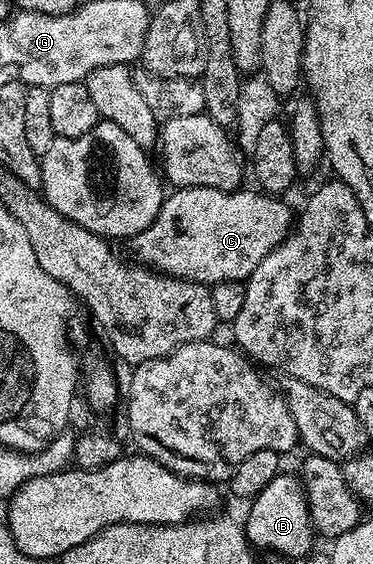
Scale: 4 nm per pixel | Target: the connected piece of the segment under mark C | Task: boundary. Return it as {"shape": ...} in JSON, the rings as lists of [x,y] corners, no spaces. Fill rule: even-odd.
{"shape":[[[178,188],[170,191],[161,201],[155,222],[151,222],[147,230],[131,237],[132,255],[154,272],[162,272],[164,276],[174,276],[180,280],[194,280],[206,286],[248,280],[265,255],[285,241],[295,223],[295,212],[281,201],[284,199],[276,195],[260,190],[245,191],[224,192],[214,188]]]}

